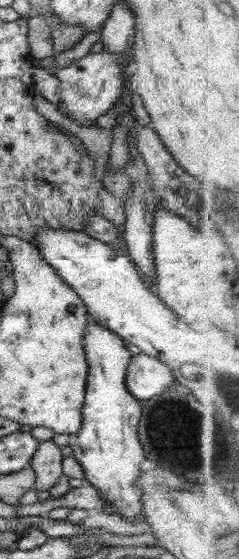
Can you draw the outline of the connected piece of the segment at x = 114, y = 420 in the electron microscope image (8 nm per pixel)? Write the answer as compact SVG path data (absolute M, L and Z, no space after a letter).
M91 317L87 323L87 332L84 336L84 349L86 361L88 364L88 375L86 384L86 395L84 405L82 406L82 425L80 431L74 435L72 448L72 456L77 459L81 465L85 479L91 483L102 497L107 501L106 512L116 512L126 519L137 519L143 515L142 496L144 491L137 488L139 480L140 463L146 459L146 447L140 445L138 441L138 423L140 423L140 415L142 415L142 407L140 400L134 398L128 390L126 390L125 373L127 365L130 361L130 352L126 348L124 339L118 337L115 333L109 331L105 327L98 325Z

